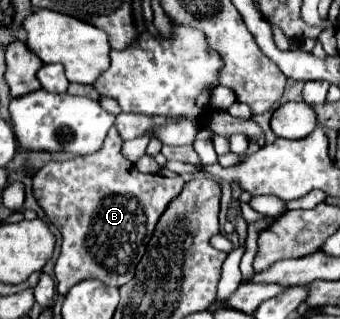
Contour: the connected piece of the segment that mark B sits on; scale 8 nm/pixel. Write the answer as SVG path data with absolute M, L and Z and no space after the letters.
M111 127L103 147L93 155L69 161L49 161L33 177L33 195L49 221L61 231L61 255L55 263L57 291L65 295L83 279L99 279L109 287L123 287L133 279L157 219L183 187L183 177L165 179L145 175L121 153L123 139Z

